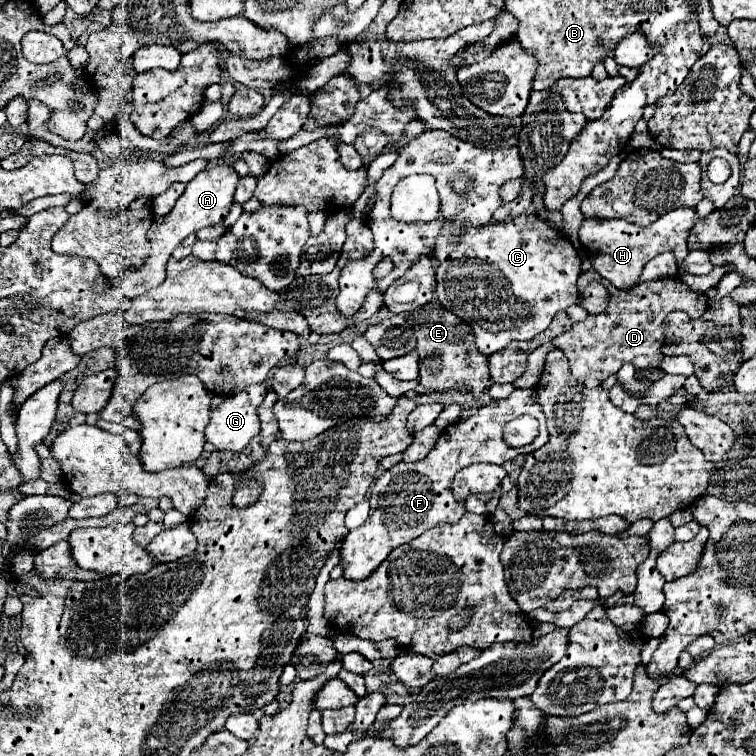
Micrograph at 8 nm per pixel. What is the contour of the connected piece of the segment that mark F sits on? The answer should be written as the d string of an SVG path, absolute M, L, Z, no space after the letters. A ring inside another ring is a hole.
M516 388L508 398L504 400L492 400L488 406L480 408L474 416L466 420L458 420L456 424L442 430L434 450L420 462L400 462L386 470L374 484L370 494L370 516L368 520L350 530L342 542L340 554L342 554L342 566L346 580L360 582L366 576L370 576L396 548L402 546L414 538L418 538L422 532L438 526L438 524L454 524L464 514L464 502L456 502L452 496L452 480L458 470L476 464L476 462L488 462L502 466L504 462L516 458L518 454L530 454L546 444L548 430L546 430L546 418L538 404L538 394L534 388L520 390ZM530 414L538 418L540 422L540 434L538 438L522 448L508 448L502 438L502 428L510 420Z

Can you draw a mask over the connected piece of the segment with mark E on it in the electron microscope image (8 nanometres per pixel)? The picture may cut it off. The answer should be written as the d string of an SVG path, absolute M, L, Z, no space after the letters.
M436 298L426 306L412 312L412 328L418 344L416 352L420 358L420 384L430 392L466 390L480 398L490 388L488 356L480 354L474 344L474 332L456 314L448 312Z

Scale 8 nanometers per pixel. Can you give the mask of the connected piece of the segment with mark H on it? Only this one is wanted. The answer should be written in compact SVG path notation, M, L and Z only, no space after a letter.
M678 208L672 210L668 214L664 214L662 218L658 218L652 226L648 228L640 228L636 224L630 224L626 220L584 220L582 228L580 228L580 242L594 266L594 270L610 280L616 288L620 290L628 290L634 288L640 282L640 274L646 266L646 262L650 262L654 256L662 254L662 252L674 252L676 256L676 264L680 266L688 254L688 234L696 224L696 210L694 208Z

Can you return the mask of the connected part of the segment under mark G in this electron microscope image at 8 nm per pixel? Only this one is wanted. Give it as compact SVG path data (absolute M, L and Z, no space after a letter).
M252 384L246 390L242 390L236 396L224 398L224 402L212 410L210 414L210 424L206 426L206 440L214 444L218 450L230 450L230 452L240 452L258 432L260 432L260 422L256 408L262 404L262 398L268 392L268 384Z

